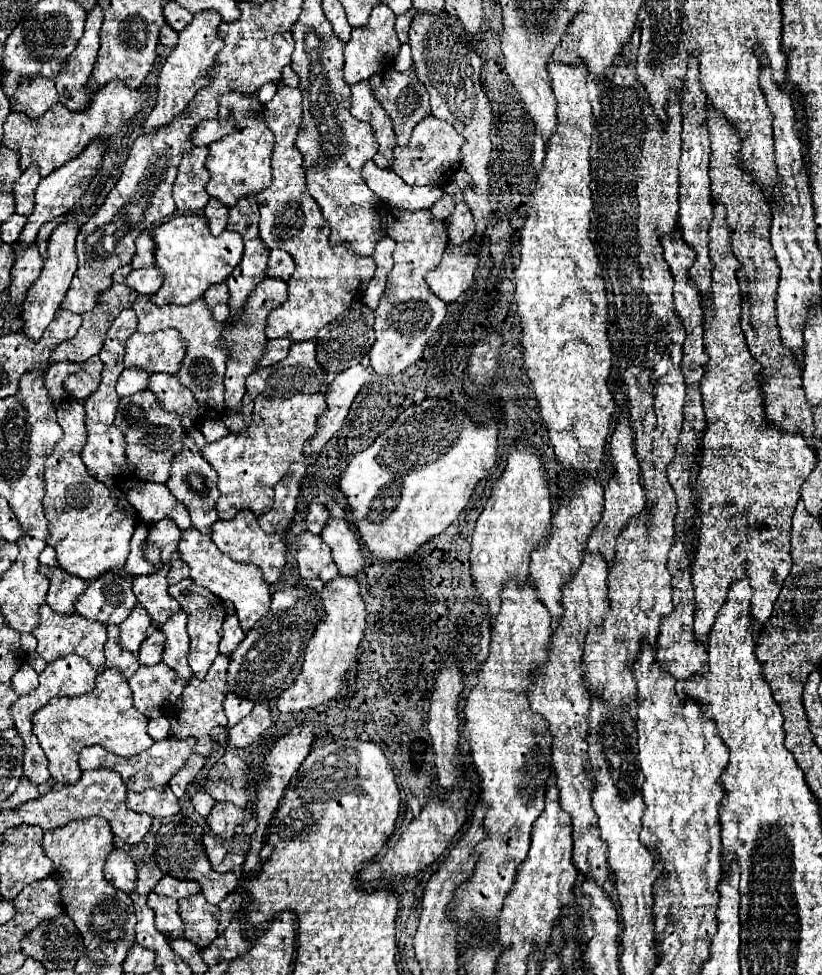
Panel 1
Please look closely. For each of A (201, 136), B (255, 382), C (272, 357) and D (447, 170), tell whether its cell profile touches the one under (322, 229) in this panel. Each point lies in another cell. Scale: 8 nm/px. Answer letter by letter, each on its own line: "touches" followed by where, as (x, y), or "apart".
A: apart
B: touches (303, 341)
C: touches (281, 337)
D: apart

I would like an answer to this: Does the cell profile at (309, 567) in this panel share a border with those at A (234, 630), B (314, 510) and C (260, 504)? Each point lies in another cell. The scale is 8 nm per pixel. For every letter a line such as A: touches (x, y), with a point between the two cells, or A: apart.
A: apart
B: touches (313, 533)
C: apart

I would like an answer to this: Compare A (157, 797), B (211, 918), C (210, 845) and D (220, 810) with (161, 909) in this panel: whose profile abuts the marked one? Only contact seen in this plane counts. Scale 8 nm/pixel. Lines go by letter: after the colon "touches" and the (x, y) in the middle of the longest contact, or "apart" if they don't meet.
A: apart
B: touches (180, 918)
C: apart
D: apart

